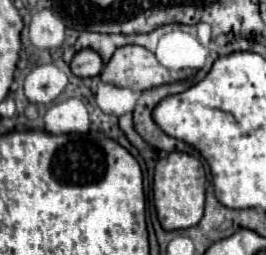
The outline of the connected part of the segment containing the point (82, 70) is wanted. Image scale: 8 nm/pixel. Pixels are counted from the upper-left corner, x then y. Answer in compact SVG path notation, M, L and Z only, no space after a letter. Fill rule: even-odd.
M82 49L74 55L72 63L70 63L70 69L76 77L82 77L82 79L90 79L90 77L96 77L100 75L102 71L102 59L96 51L90 51L90 49Z

